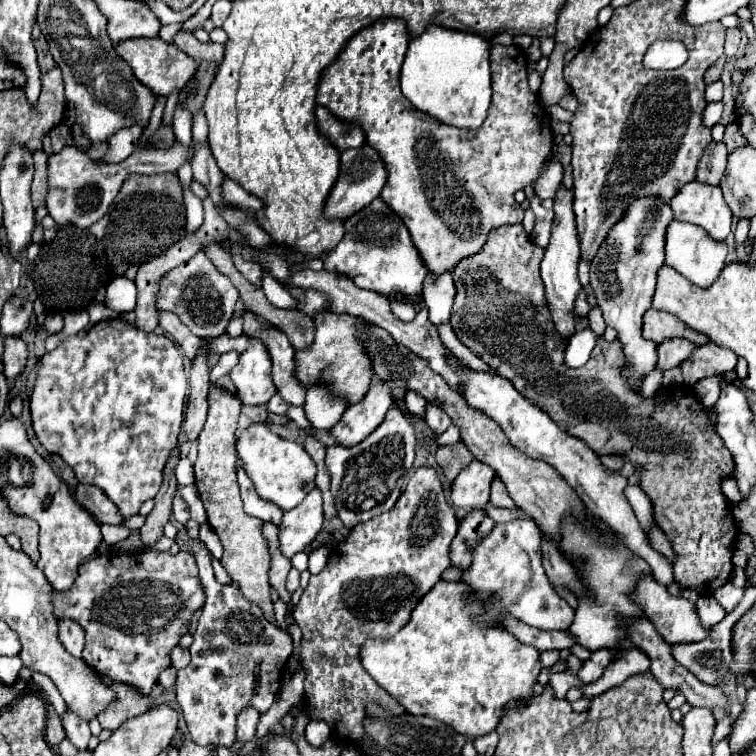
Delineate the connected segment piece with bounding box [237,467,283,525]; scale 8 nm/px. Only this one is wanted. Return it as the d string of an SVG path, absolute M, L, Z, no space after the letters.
M243 467L237 469L237 483L239 483L239 489L241 489L241 499L243 499L243 505L245 505L245 511L253 517L259 517L261 521L269 521L269 523L275 523L279 525L281 523L281 515L283 511L263 499L257 497L255 489L253 489L253 483L249 479L249 475L245 473Z

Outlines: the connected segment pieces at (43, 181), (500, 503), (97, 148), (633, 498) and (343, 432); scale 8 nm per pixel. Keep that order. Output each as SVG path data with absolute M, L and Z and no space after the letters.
M35 153L34 168L35 173L31 185L31 199L34 208L45 205L45 198L48 193L48 177L47 177L47 157L45 153Z
M495 477L493 479L493 485L491 485L491 505L495 505L495 507L503 507L503 509L517 509L517 505L513 505L513 499L509 497L509 493L507 493L507 489L505 489L505 483L499 479L499 477Z
M90 142L91 146L87 154L91 159L102 164L102 157L108 152L108 145L105 142Z
M629 485L629 487L625 489L625 495L627 495L629 503L633 505L639 523L641 523L643 527L649 527L649 525L653 523L653 507L651 507L649 497L643 493L643 489L641 489L639 485Z
M387 385L371 387L367 395L359 403L351 405L343 413L341 421L329 429L329 435L333 437L335 445L353 447L361 443L369 433L373 433L377 425L381 425L391 405L393 395Z

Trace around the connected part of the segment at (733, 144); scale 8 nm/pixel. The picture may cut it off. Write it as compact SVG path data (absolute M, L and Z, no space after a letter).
M729 121L729 123L727 123L723 143L727 145L727 149L729 149L729 151L735 151L737 147L745 145L745 137L741 137L741 129L737 129L737 127L735 127L735 121Z

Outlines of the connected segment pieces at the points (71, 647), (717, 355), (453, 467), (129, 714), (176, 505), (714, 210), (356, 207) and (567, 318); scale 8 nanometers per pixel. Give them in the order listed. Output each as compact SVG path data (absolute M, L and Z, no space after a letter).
M59 621L59 641L63 643L63 647L67 649L67 653L71 653L73 657L81 657L83 645L85 645L85 633L81 629L81 625L77 625L75 621Z
M703 345L695 347L693 353L681 361L683 379L687 385L695 385L699 379L713 377L725 371L733 371L737 365L737 355L731 349L719 347L719 345Z
M463 441L455 443L455 445L445 445L445 447L439 447L437 449L437 463L439 467L443 469L443 473L449 477L449 479L455 479L457 473L467 467L469 463L474 459L473 455Z
M97 673L95 675L99 681L105 681L105 685L113 685L113 689L117 689L117 701L113 701L113 705L109 705L109 709L101 711L97 715L99 723L103 729L117 729L121 723L125 723L125 719L133 719L141 713L145 713L147 709L151 709L163 695L163 687L157 683L153 687L153 691L149 695L137 693L137 689L133 689L131 685L121 685L115 683L113 679Z
M175 497L175 501L173 501L173 517L175 517L179 523L185 523L185 521L189 519L187 505L185 505L179 497Z
M691 181L677 191L669 205L677 221L699 225L717 241L723 241L729 235L731 211L725 205L719 187Z
M363 145L357 149L347 149L341 153L341 167L339 167L339 177L325 201L325 211L323 215L327 219L349 219L363 207L367 207L373 199L379 197L381 189L385 185L385 167L377 155L375 149Z
M561 187L555 195L555 221L551 231L551 241L545 249L545 257L541 261L541 277L545 283L545 299L547 307L553 315L553 321L557 325L557 331L561 337L573 335L573 317L575 317L575 297L581 289L581 283L577 279L577 263L579 263L579 245L577 245L577 231L575 231L575 217L571 209L573 193L569 193L565 187Z

